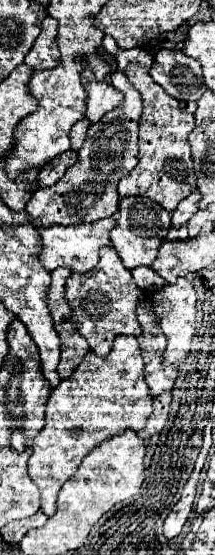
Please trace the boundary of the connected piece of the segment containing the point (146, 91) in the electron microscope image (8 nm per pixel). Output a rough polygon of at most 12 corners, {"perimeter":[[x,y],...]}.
{"perimeter":[[131,63],[141,93],[139,163],[119,197],[167,211],[195,191],[195,117]]}

